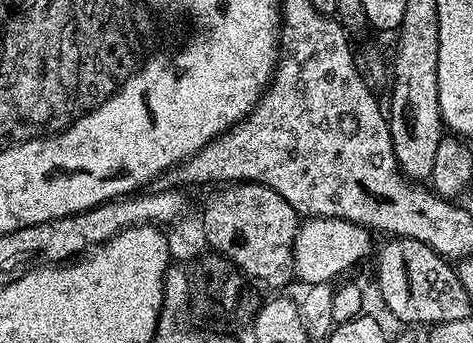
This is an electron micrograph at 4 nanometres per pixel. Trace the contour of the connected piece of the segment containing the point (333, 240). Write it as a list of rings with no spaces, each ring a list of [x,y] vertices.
[[[312,217],[304,220],[300,224],[299,234],[295,237],[291,251],[294,276],[300,277],[307,287],[334,282],[334,277],[341,276],[346,269],[353,268],[358,261],[372,256],[371,237],[373,238],[372,230],[343,219]]]

